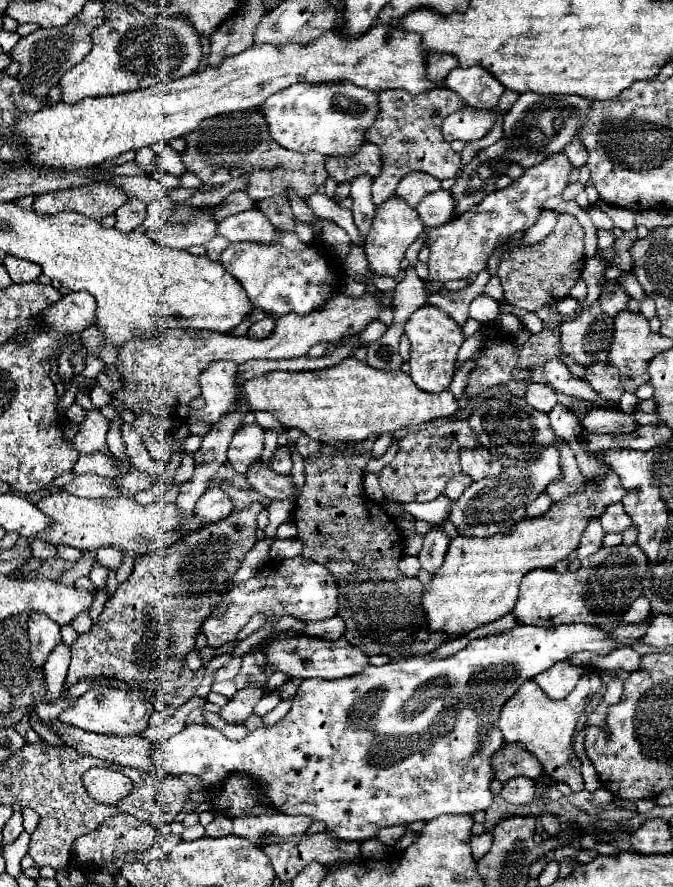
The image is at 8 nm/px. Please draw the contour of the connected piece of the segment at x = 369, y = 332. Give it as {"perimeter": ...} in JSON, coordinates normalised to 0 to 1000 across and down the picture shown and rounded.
{"perimeter":[[[553,361],[529,379],[532,379],[532,383],[535,383],[538,390],[547,390],[547,388],[559,386],[571,374],[574,374],[574,365],[568,361]]]}

